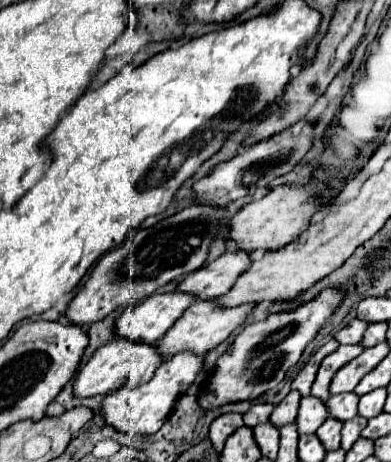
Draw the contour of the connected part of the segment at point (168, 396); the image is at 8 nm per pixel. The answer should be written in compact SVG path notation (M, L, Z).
M180 353L180 357L172 357L170 361L164 361L148 383L138 385L138 387L120 387L112 395L106 395L100 405L104 423L126 435L156 433L164 425L168 413L172 411L176 397L180 397L192 385L194 377L202 371L202 361L204 357L192 357L192 355Z

